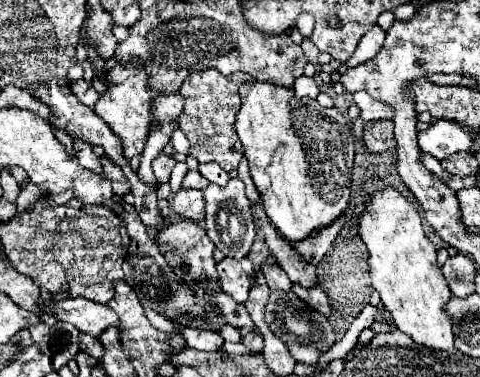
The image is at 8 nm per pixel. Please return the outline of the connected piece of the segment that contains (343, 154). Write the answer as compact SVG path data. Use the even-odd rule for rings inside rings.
M243 83L239 89L241 107L237 113L237 135L243 145L243 155L249 161L253 183L261 195L267 219L287 241L303 241L311 233L321 231L339 215L343 215L351 193L353 167L353 137L345 117L335 109L323 109L315 99L297 99L293 89L275 87L271 83Z

